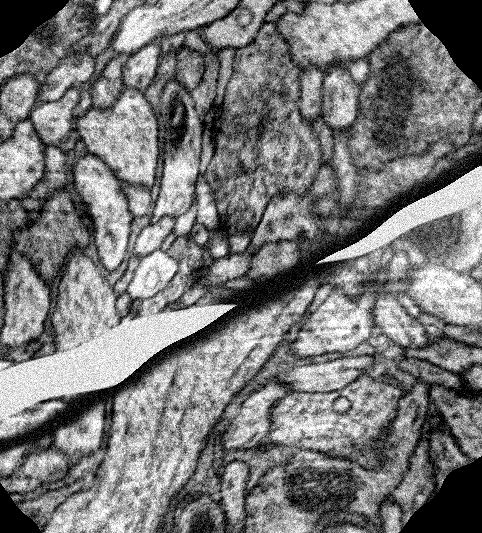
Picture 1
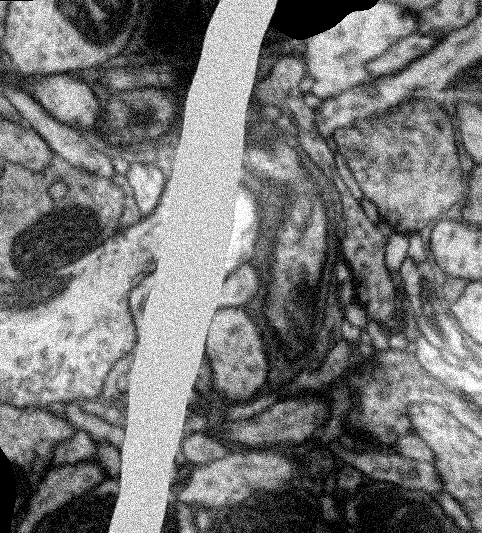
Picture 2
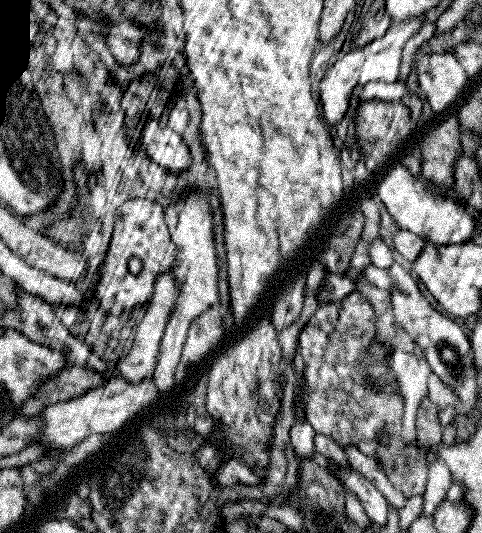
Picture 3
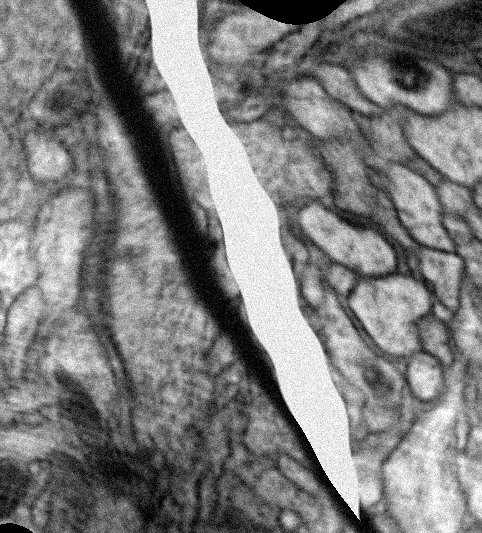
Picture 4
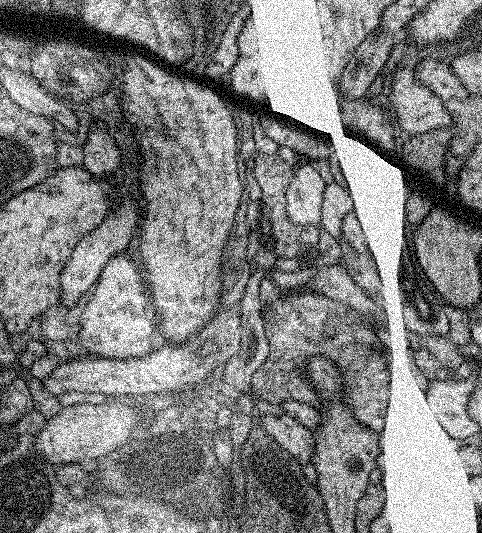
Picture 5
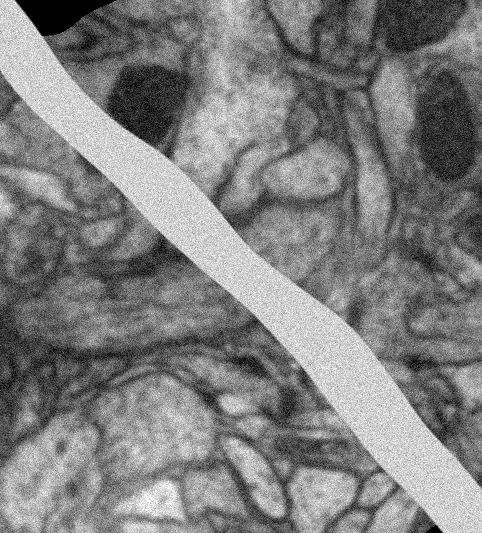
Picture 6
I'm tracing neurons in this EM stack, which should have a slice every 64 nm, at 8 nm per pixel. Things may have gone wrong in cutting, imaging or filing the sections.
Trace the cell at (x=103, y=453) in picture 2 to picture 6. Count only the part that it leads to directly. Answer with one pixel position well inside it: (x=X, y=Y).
(x=368, y=59)

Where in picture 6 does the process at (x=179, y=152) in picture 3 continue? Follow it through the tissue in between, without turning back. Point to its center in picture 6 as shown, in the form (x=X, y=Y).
(x=39, y=185)

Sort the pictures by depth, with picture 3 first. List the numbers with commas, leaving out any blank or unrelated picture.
3, 4, 1, 5, 6, 2

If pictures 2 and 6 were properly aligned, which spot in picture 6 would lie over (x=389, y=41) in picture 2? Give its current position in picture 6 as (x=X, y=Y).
(x=43, y=510)

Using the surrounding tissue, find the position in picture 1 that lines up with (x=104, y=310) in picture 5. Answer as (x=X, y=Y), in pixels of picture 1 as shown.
(x=328, y=341)

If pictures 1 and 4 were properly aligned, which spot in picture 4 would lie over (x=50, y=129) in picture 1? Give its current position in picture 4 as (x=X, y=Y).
(x=435, y=262)

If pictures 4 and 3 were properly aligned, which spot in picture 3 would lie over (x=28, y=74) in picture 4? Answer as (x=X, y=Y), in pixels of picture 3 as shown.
(x=127, y=50)

